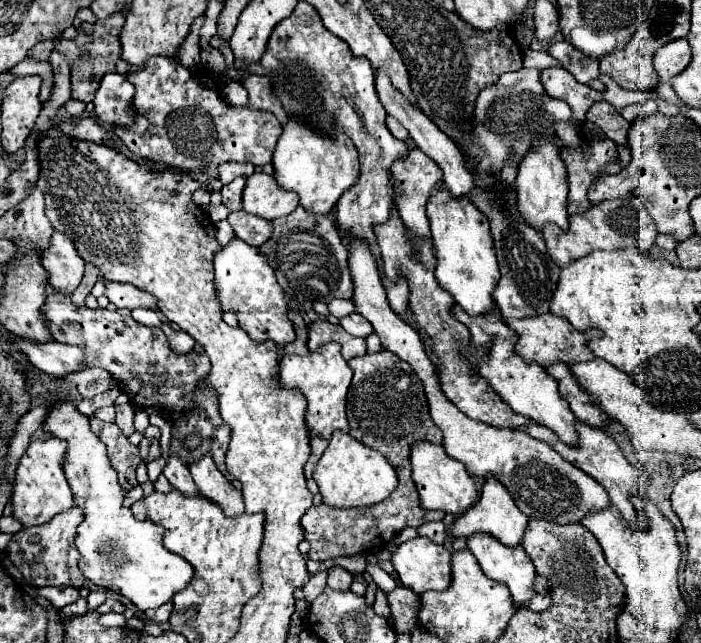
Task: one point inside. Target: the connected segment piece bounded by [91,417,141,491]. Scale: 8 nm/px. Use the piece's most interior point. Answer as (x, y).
(124, 457)

